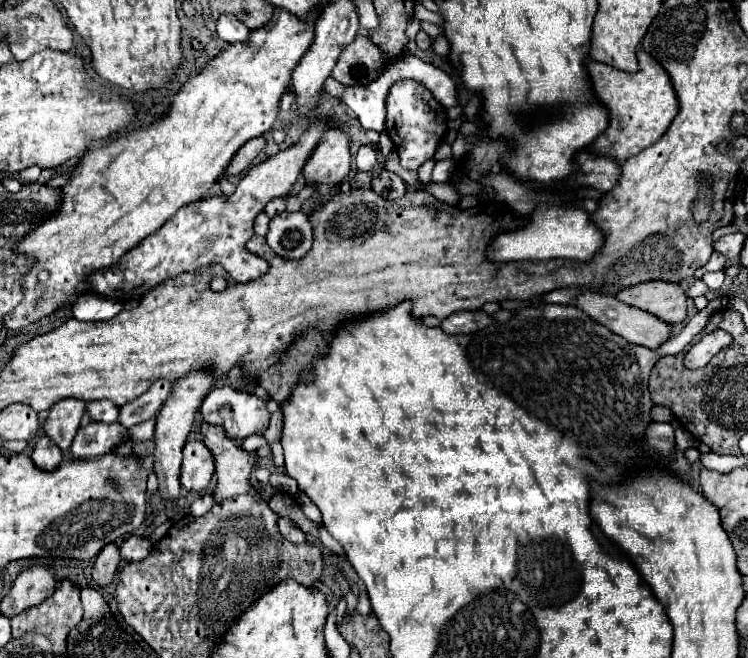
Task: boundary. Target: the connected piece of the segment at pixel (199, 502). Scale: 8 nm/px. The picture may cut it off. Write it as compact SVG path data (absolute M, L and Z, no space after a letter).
M202 495L202 497L198 497L192 505L190 505L190 515L204 515L206 511L210 511L212 509L212 505L214 505L214 497L212 495Z

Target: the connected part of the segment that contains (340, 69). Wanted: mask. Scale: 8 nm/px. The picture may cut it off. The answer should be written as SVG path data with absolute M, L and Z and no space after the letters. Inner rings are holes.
M356 37L346 45L332 69L332 79L342 85L368 85L384 73L380 49L368 37Z

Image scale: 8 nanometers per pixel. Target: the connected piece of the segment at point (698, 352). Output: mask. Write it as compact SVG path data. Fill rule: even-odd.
M716 329L708 335L704 335L698 343L694 343L690 347L690 351L684 355L684 365L688 369L702 369L706 367L706 363L716 355L720 353L724 347L732 345L732 335L724 333L722 329Z

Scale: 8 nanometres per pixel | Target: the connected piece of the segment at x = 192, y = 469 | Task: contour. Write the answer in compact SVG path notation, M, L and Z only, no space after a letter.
M200 439L186 441L180 483L188 491L200 493L202 489L208 487L212 475L214 475L214 457L206 449L206 445L202 445Z

